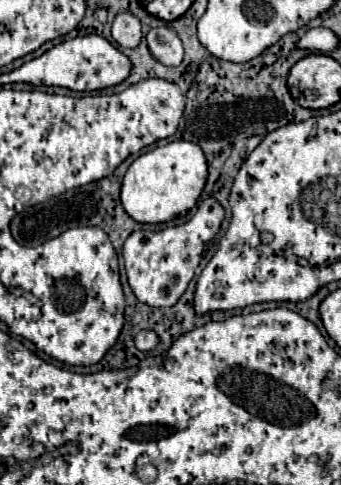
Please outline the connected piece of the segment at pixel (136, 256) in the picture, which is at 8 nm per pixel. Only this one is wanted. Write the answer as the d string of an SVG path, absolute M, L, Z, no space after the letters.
M208 198L198 206L198 212L192 220L182 226L164 228L164 230L136 230L132 232L122 248L128 284L136 298L148 306L172 306L188 288L194 278L206 244L220 232L224 220L224 208Z

